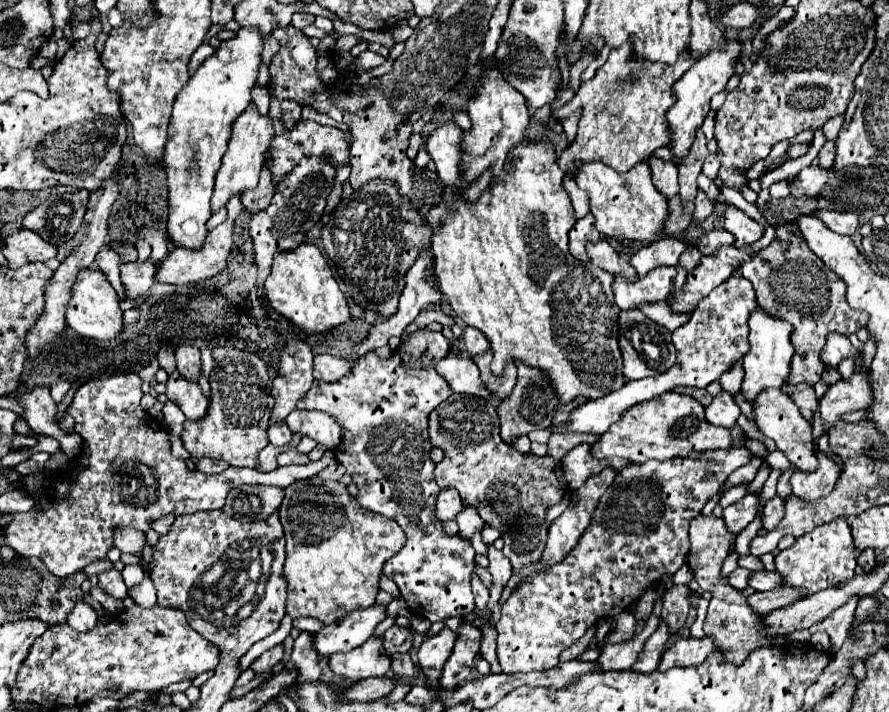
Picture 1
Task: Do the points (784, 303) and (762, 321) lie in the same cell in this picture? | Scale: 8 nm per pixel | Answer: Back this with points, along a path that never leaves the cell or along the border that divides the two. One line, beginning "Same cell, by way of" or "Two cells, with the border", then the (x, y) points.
Two cells, with the border (758, 307), (763, 308), (766, 312), (780, 320), (793, 324), (794, 331), (791, 335), (791, 341), (795, 352), (794, 356), (792, 356), (788, 379)

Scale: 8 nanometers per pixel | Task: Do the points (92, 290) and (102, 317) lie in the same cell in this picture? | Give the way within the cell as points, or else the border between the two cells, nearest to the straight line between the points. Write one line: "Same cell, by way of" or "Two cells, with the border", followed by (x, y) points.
Same cell, by way of (98, 307)

